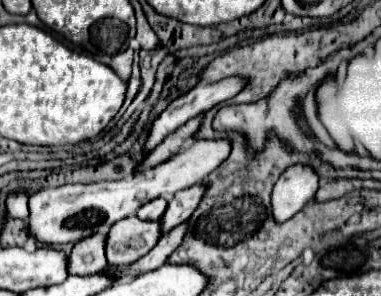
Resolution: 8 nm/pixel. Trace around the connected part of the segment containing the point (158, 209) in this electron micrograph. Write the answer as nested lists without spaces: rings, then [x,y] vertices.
[[[155,198],[155,200],[147,202],[147,204],[143,204],[143,206],[137,210],[137,216],[139,216],[141,220],[159,220],[159,218],[163,216],[165,208],[167,208],[167,200]]]

